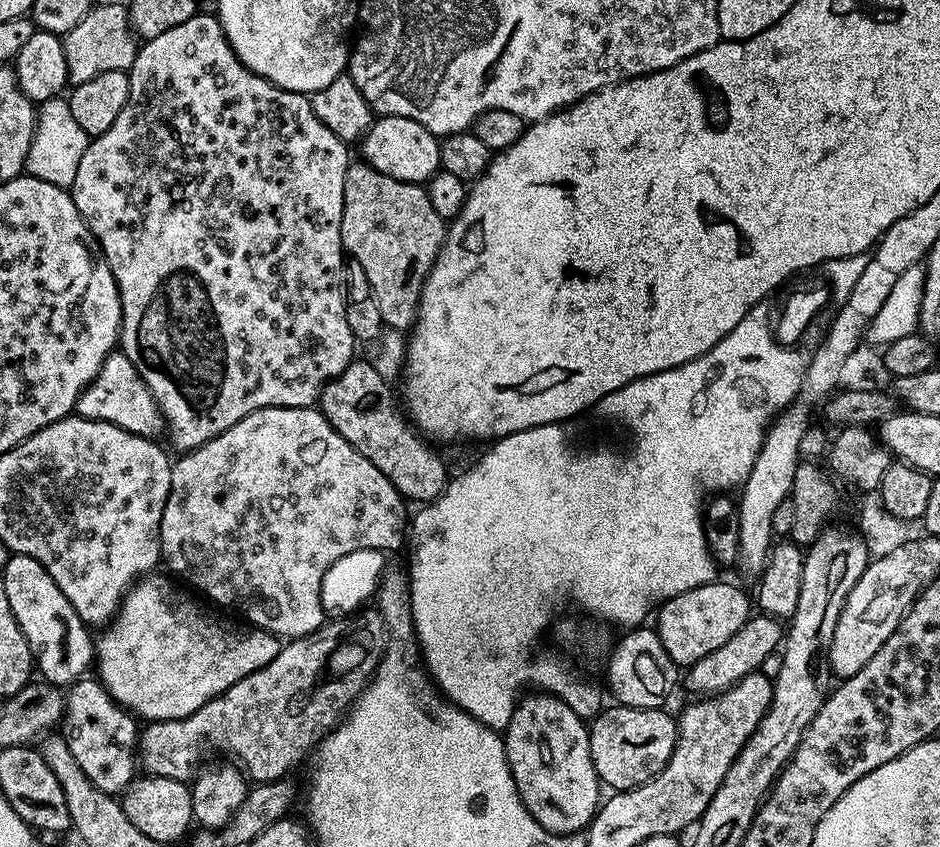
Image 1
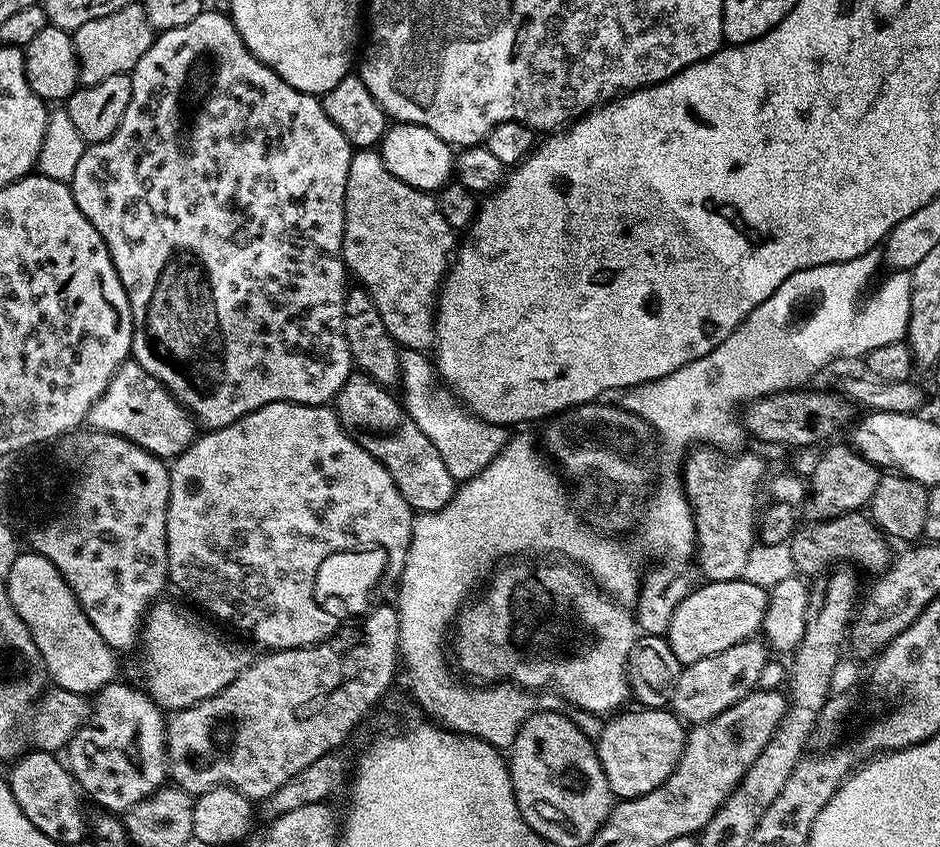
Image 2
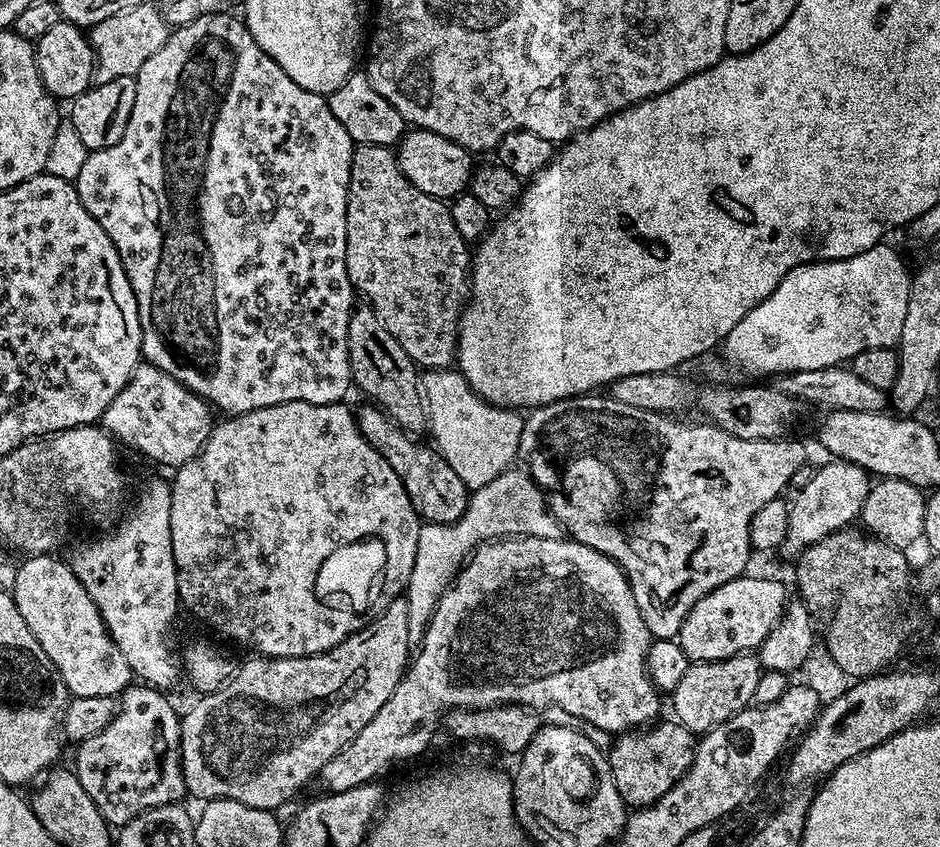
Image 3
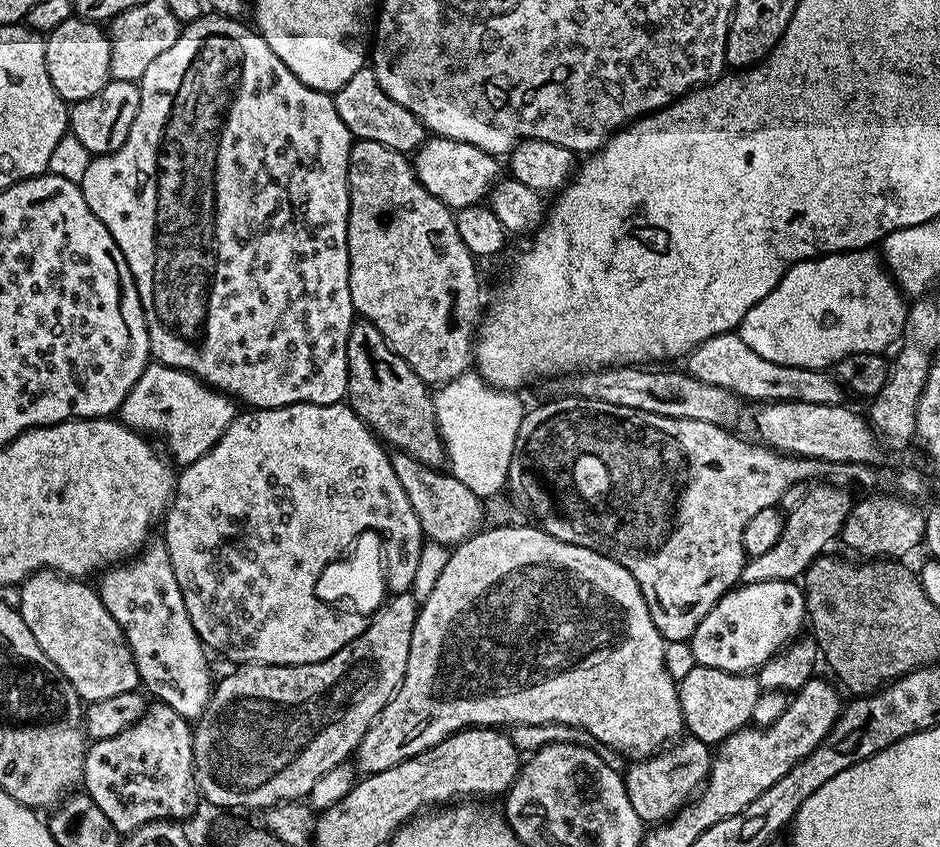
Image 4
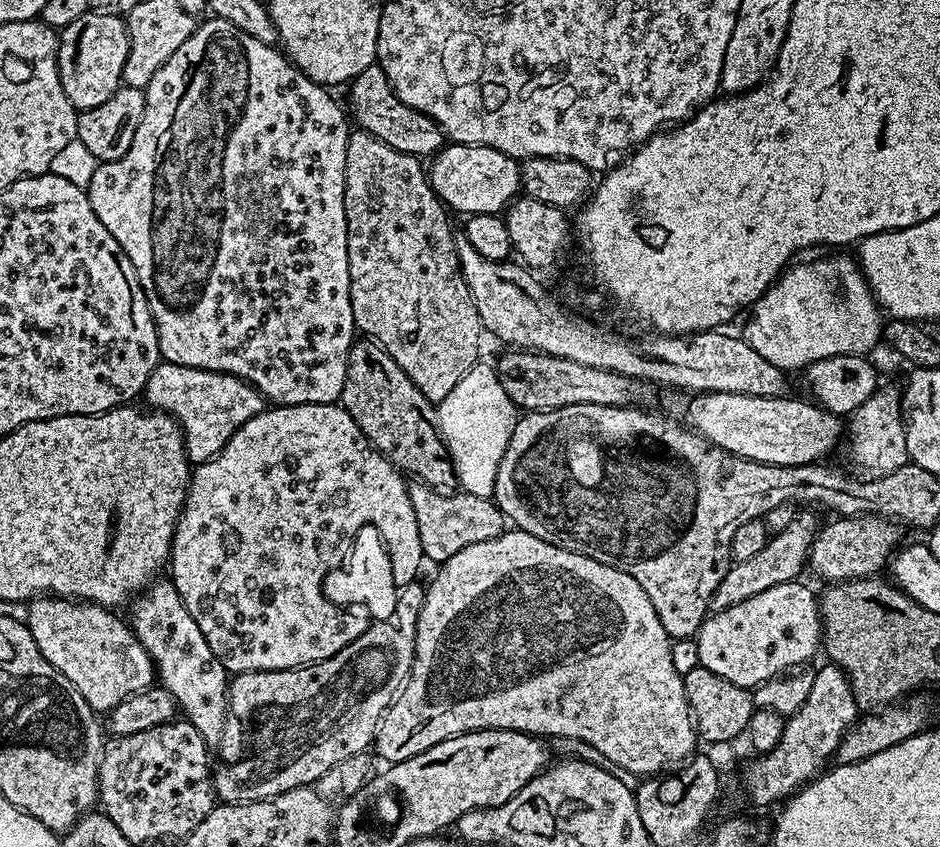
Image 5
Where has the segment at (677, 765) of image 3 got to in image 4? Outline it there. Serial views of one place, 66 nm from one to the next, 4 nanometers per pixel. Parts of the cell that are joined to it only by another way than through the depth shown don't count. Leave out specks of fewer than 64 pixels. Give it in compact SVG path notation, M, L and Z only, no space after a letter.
M685 735L671 746L647 758L637 759L629 766L628 772L623 773L630 806L645 824L660 824L671 819L707 781L708 771L712 768L712 758L709 745L698 738Z

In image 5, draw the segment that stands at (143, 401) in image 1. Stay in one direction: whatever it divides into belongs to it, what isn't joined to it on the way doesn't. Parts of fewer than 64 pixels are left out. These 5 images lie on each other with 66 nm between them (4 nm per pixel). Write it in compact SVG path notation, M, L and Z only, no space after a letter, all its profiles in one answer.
M165 363L163 368L162 408L180 424L184 432L186 454L193 465L205 464L207 460L214 458L241 426L266 407L264 397L251 384L245 384L237 376L170 363Z

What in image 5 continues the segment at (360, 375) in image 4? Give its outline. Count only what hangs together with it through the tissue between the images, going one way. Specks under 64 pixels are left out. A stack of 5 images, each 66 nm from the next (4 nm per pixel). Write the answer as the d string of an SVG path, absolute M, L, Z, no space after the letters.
M371 338L353 339L352 349L348 355L346 382L339 403L350 414L350 418L354 418L354 422L358 422L362 434L368 437L368 441L387 460L391 460L405 473L413 472L411 475L415 479L423 480L425 484L448 486L453 483L452 456L448 452L448 446L438 427L437 405L428 400L422 394L422 390L418 390L418 386L414 386L414 382L410 380L406 370L402 370L402 366L398 366L398 362L394 362L392 355L385 348L381 348L375 340Z

